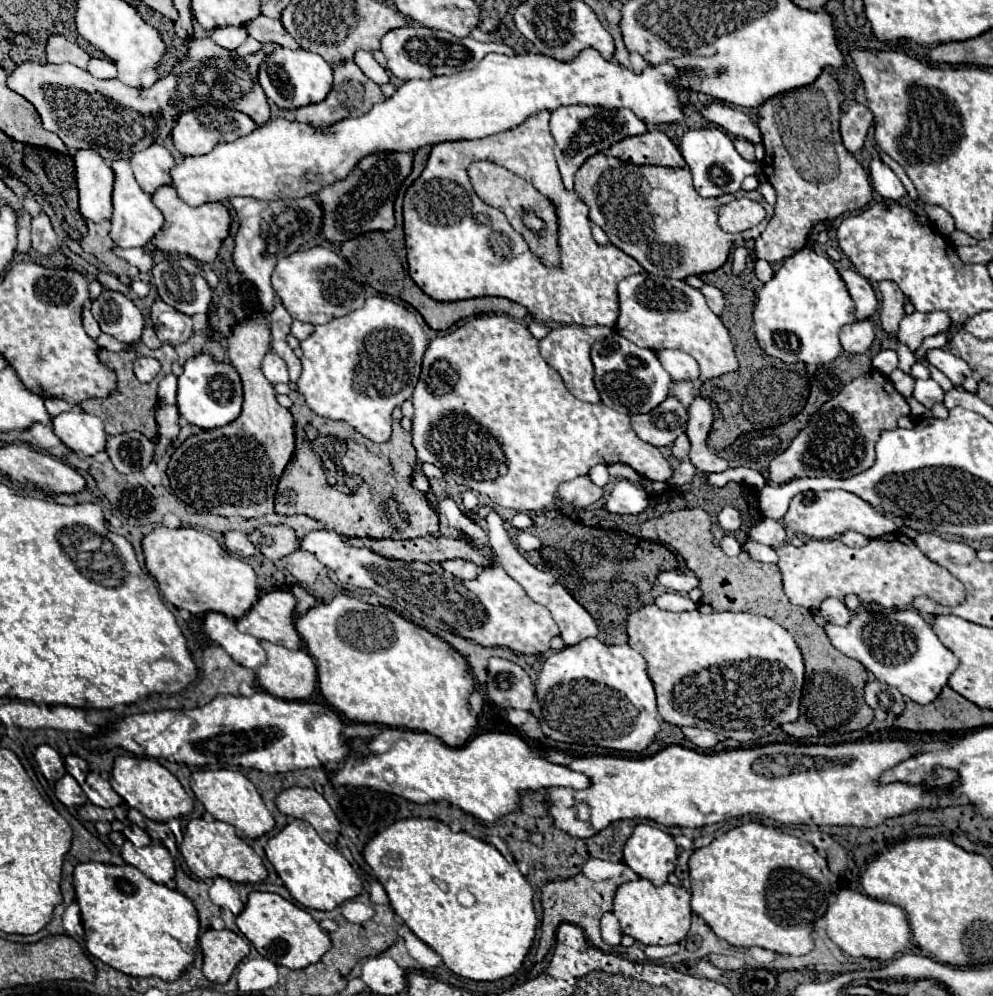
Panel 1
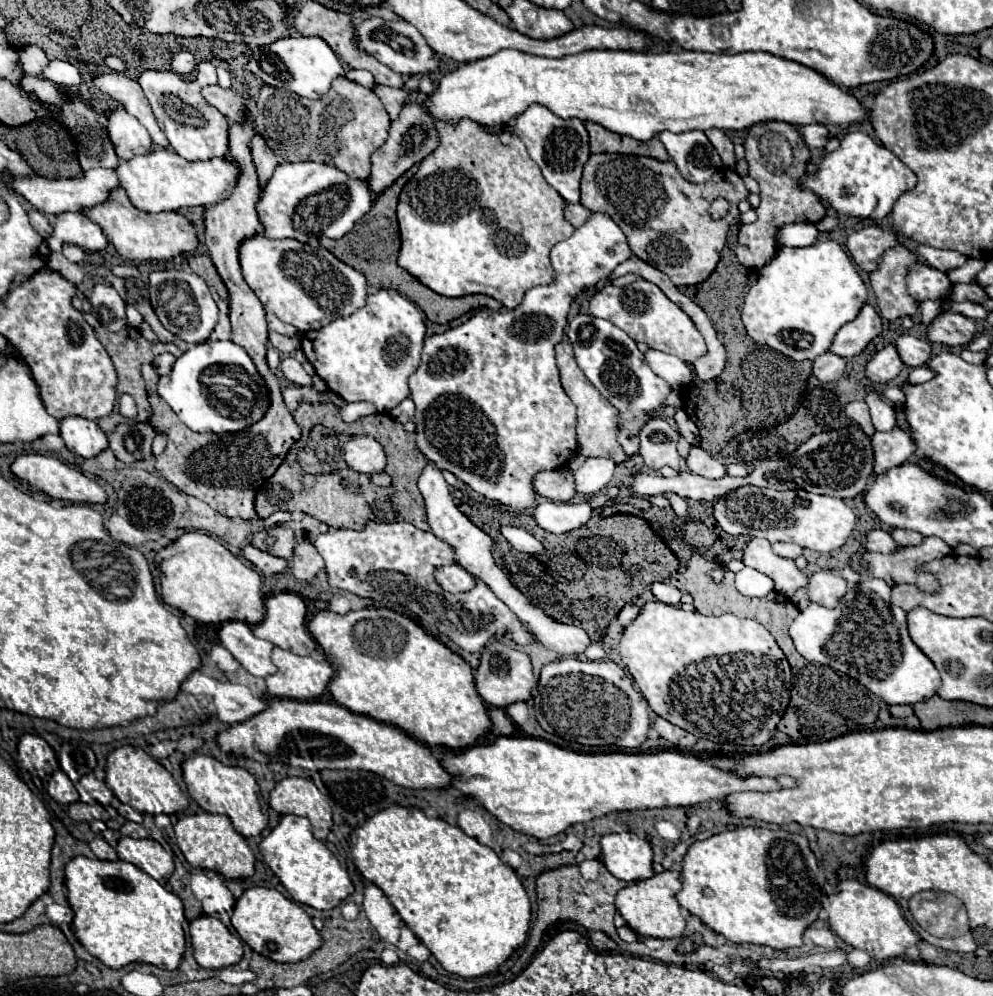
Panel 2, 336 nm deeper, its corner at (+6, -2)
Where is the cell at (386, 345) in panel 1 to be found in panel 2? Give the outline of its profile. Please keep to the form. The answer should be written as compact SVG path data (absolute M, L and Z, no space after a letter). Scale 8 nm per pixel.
M379 290L367 298L367 304L347 318L305 332L301 348L313 364L315 374L327 388L347 402L371 402L377 412L389 414L409 396L407 378L419 366L425 324L421 310L395 290Z

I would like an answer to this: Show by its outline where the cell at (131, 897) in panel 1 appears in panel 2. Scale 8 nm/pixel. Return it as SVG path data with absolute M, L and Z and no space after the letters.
M75 856L65 866L65 886L67 886L67 902L75 914L73 918L75 936L91 956L95 956L105 966L115 970L133 962L147 962L163 970L177 970L185 952L183 904L173 892L163 888L155 878L123 860L105 862L97 858Z

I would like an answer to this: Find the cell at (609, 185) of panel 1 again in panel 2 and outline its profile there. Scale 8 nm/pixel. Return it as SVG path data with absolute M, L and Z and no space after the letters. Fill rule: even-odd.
M591 154L581 180L581 204L591 212L607 214L627 236L631 252L643 262L655 266L665 272L675 286L689 286L703 282L717 266L719 252L725 246L725 238L733 226L740 226L739 200L747 198L749 192L743 186L743 180L737 172L727 170L727 174L717 172L709 182L691 184L681 178L677 166L673 162L659 162L647 156L625 156L625 154ZM715 198L727 198L731 204L731 212L725 220L713 220L707 212L709 204Z

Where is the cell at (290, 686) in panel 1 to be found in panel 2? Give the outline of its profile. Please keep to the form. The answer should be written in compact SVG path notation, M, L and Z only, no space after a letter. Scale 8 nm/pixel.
M273 648L271 654L277 674L265 678L269 696L311 700L319 698L333 676L333 666L327 660L313 660L311 656L297 656L283 648Z

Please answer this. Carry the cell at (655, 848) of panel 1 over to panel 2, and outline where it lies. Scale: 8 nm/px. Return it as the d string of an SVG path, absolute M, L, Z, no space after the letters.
M633 832L607 834L601 838L601 848L605 868L619 880L641 882L655 874L651 844Z

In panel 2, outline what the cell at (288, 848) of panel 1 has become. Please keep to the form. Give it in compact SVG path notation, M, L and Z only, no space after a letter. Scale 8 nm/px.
M283 816L269 836L263 838L259 850L265 864L281 880L289 896L299 904L307 904L315 910L331 910L337 908L349 894L353 894L353 884L347 870L343 870L329 848L311 834L309 818Z

